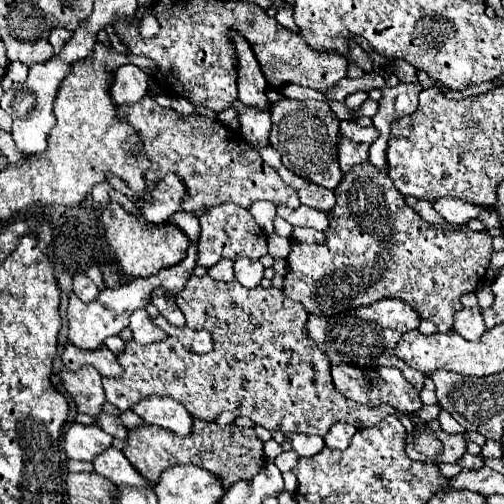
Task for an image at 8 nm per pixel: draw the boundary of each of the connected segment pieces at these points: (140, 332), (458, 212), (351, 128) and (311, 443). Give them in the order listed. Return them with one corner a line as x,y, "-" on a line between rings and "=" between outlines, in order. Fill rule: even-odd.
138,309
130,315
130,329
132,329
134,341
140,345
158,343
158,341
164,341
168,337
160,327
154,325
154,321
148,317
146,309
=
444,197
444,199
438,199
434,203
434,209
450,223
454,225
466,225
470,219
478,217
484,207
478,207
478,205
472,205
472,203
464,203
460,199
454,199
454,197
=
340,121
340,133
344,137
350,137
354,143
372,143
378,137
378,131
374,127
360,127
356,121
=
294,433
294,435
288,437
288,441
292,443
294,451
300,457
314,457
314,455
318,455
324,449
324,439
318,437
318,435
300,435
300,433

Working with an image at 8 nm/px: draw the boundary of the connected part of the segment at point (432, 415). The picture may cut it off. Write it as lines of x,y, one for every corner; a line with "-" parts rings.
424,405
420,411
414,413
414,417
418,417
418,421
432,421
432,419
438,419
438,413
440,413
440,405

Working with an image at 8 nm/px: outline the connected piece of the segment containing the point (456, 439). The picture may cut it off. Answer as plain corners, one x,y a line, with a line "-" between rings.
426,427
428,433
434,433
438,439
444,441
444,451
436,459
436,463
456,463
466,453
466,437
464,435
448,435
444,431
432,431

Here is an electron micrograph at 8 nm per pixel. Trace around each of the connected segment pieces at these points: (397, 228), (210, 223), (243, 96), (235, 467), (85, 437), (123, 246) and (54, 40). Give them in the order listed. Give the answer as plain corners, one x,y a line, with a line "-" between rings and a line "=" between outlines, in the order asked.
370,161
354,165
344,173
336,193
336,205
328,211
328,229
324,231
324,243
298,243
292,241
292,251
288,255
288,273
284,277
284,295
300,301
310,315
316,317
334,317
350,307
364,307
382,297
406,301
422,319
432,321
438,331
446,333
452,329
454,313
462,309
460,297
468,291
474,291
478,283
486,277
486,267
492,255
492,237
484,231
470,231
462,227
458,233
446,233
426,225
418,213
406,205
404,195
394,189
388,173
374,169
=
230,203
218,205
214,209
206,209
206,213
200,217
200,225
202,225
202,233
200,233
200,239
198,239
196,265
212,267
222,257
234,259
238,253
242,253
250,259
260,259
262,255
268,253
266,235
258,227
258,223
254,221
254,217
250,215
248,209
242,209
242,207
230,205
=
230,33
238,51
238,101
248,107
256,107
260,111
270,109
270,101
266,97
266,79
260,71
260,65
250,51
250,45
238,37
238,33
=
194,419
192,433
188,437
168,433
166,429
158,429
154,425
142,425
128,431
126,443
126,459
152,485
158,483
158,477
166,467
196,465
216,475
222,481
222,487
228,491
236,481
252,481
252,477
264,465
264,443
256,437
254,429
238,429
234,425
218,427
216,423
202,419
=
70,423
64,433
64,453
68,459
92,461
102,449
112,445
112,437
98,429
98,425
80,425
=
112,201
108,205
108,209
104,211
102,223
106,229
106,239
116,255
118,265
130,277
150,277
164,267
176,265
178,261
182,261
182,257
186,257
186,249
190,245
188,237
184,235
184,231
178,225
174,225
174,223
152,225
152,223
140,221
140,217
128,213
116,201
=
54,27
50,31
50,43
54,45
54,51
60,51
72,37
72,31
66,27

